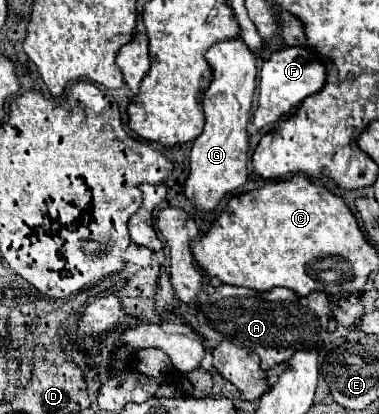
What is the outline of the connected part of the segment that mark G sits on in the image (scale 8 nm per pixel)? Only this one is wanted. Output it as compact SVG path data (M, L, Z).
M242 38L214 44L206 52L206 60L214 70L214 78L208 90L202 94L206 126L190 152L190 176L184 186L184 196L198 212L214 210L224 194L240 188L248 180L248 120L258 74L256 60L244 46Z

